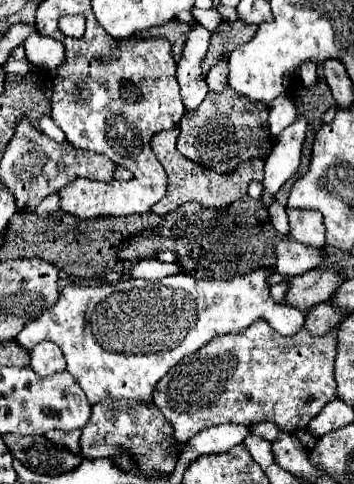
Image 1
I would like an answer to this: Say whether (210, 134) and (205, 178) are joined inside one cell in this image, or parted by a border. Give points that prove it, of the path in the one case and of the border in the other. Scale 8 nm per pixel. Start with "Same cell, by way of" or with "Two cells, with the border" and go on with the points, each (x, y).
Two cells, with the border (181, 153), (186, 159), (199, 163), (206, 167), (206, 169), (213, 169), (218, 173), (231, 173), (234, 169)

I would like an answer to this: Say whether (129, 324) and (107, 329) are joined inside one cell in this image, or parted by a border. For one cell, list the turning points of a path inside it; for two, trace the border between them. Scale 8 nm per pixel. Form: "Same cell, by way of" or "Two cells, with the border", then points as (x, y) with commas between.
Same cell, by way of (118, 328)

